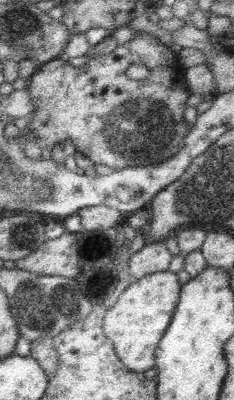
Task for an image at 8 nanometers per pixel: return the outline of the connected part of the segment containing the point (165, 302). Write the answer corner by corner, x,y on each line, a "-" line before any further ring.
163,271
132,280
122,292
120,299
110,307
104,318
103,330
114,344
122,363
132,371
143,374
156,365
155,351
158,342
168,329
177,303
181,285
177,273

